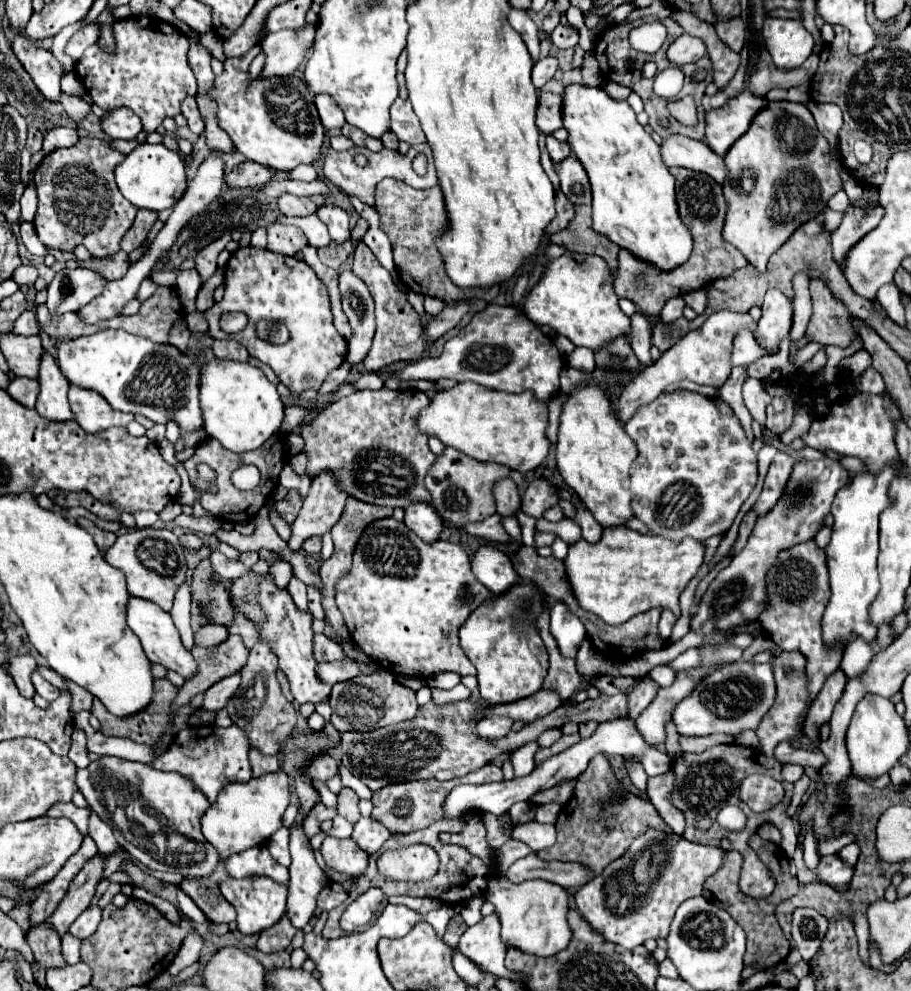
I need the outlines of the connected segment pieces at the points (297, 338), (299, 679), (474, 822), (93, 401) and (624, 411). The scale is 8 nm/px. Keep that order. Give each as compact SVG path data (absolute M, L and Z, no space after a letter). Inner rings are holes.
M240 246L226 264L224 286L226 286L224 298L204 312L208 320L208 334L212 338L238 340L242 346L246 346L246 350L252 356L268 364L276 372L280 382L290 388L292 394L300 394L308 388L318 390L322 382L326 380L328 372L332 372L346 360L346 354L348 354L346 338L338 334L338 330L332 324L332 312L330 312L326 286L318 280L316 272L306 262L296 260L294 256L290 258L290 256L274 254L264 248ZM222 312L244 312L248 314L250 322L242 332L228 336L218 326L218 318ZM260 320L284 322L290 332L290 340L284 346L274 346L258 338L256 324ZM306 376L312 376L312 382L304 382Z
M242 552L238 556L238 562L242 562L246 566L246 572L238 578L232 580L230 586L230 596L236 602L236 608L240 612L244 612L258 628L260 640L270 644L272 652L278 658L278 668L286 674L290 688L292 688L292 696L298 704L304 702L312 702L318 704L320 700L324 700L326 696L330 696L330 688L328 684L322 684L316 676L316 660L312 656L312 614L300 610L290 592L286 588L278 588L272 574L260 574L254 570L254 564L258 562L258 554L256 552Z
M474 814L474 816L468 820L468 824L466 824L466 828L464 828L462 832L458 832L458 834L454 834L454 836L444 836L442 840L444 840L444 842L450 842L450 844L462 844L462 846L468 848L474 856L482 856L484 860L490 860L490 850L486 848L484 836L486 836L484 824L482 824L480 816Z
M70 388L68 392L70 408L74 414L74 420L86 430L86 432L102 432L112 426L128 426L134 416L126 412L118 412L98 396L98 392L86 392L84 388Z
M720 310L720 312L710 314L708 320L700 328L682 336L672 348L662 352L662 356L652 366L644 368L644 372L634 376L632 382L626 384L622 396L614 402L618 416L624 422L628 422L638 408L654 402L666 390L666 386L674 384L674 382L690 380L694 384L706 384L706 386L714 386L714 388L722 386L732 370L730 350L732 350L732 340L736 336L736 332L744 326L748 326L754 332L754 324L756 322L750 318L750 314L738 314L738 312L730 312L730 310Z

